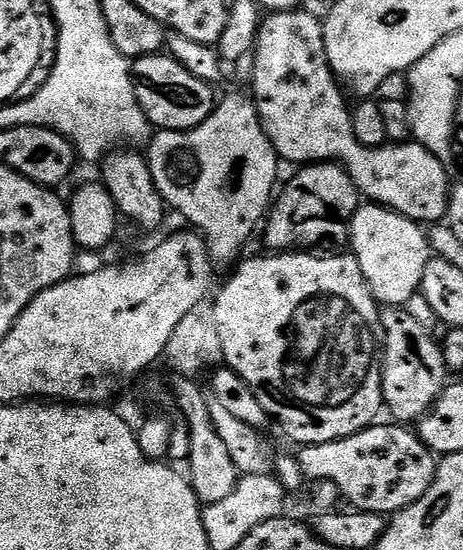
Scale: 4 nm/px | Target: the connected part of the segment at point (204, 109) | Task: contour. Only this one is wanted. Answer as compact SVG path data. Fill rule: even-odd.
M159 53L133 60L134 92L140 109L148 117L151 128L158 131L191 131L212 114L216 106L209 82L196 77L183 63L169 53Z

